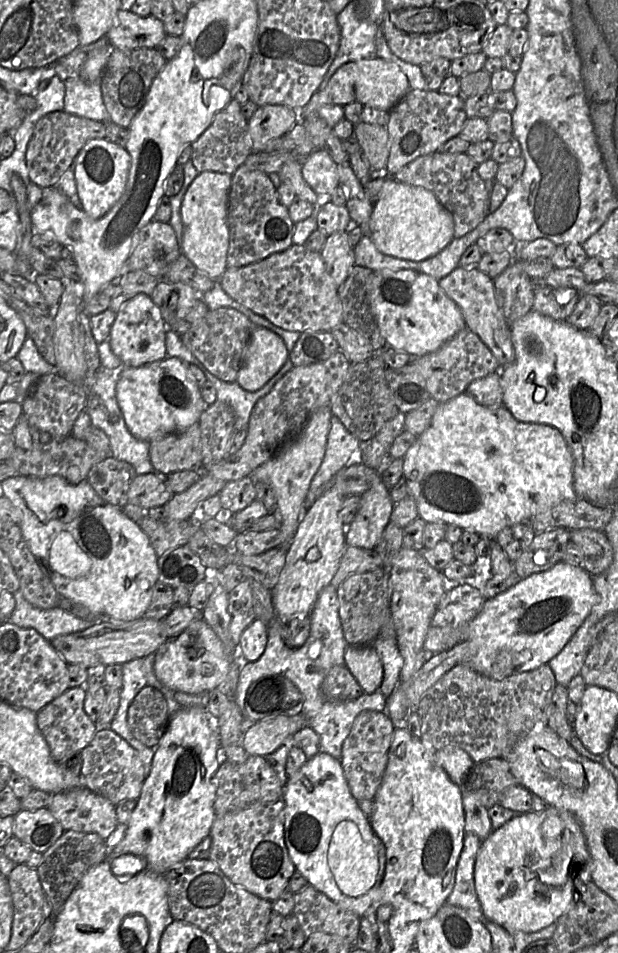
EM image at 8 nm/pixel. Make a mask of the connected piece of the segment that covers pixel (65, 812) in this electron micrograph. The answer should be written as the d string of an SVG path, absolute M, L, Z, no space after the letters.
M84 787L52 794L47 808L64 831L94 833L107 840L118 825L114 804Z

